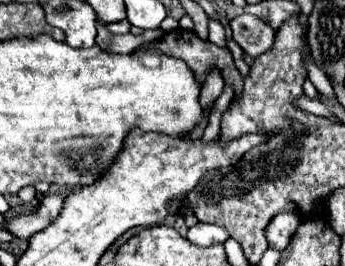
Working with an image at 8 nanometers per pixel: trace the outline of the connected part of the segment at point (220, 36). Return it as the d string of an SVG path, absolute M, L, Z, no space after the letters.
M210 18L210 20L208 20L208 24L210 24L210 36L208 36L208 40L210 40L210 42L214 42L216 46L220 46L220 48L226 48L226 50L228 50L228 46L226 46L224 26L222 26L218 20L214 20L214 18Z

